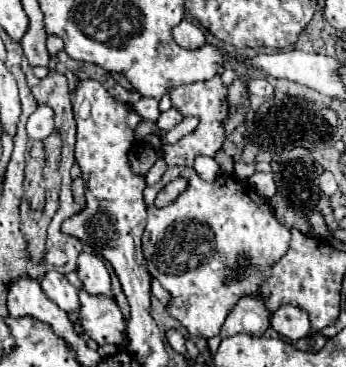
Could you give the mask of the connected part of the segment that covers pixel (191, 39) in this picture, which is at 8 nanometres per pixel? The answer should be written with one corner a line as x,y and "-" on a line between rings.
183,20
181,24
177,24
173,28
173,38
179,46
183,46
187,50
197,50
197,48
205,46
205,36
203,36
201,28
187,20

